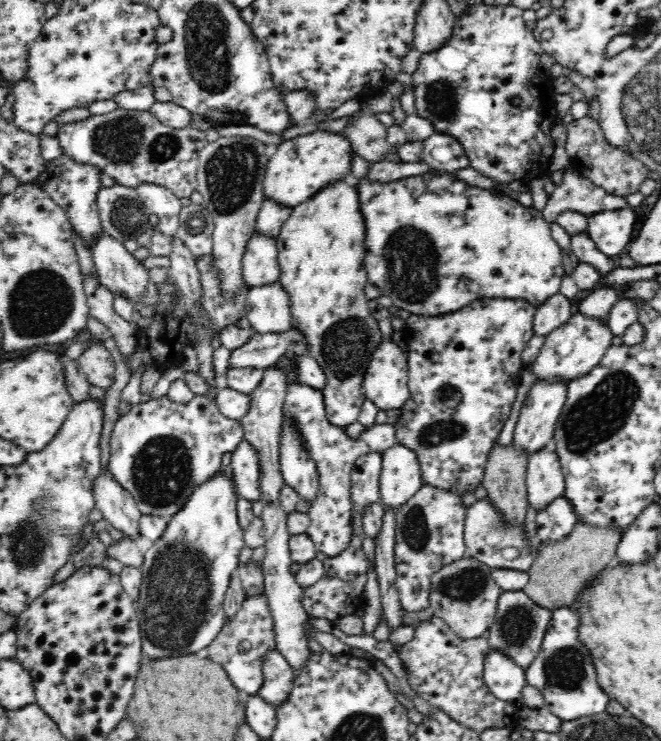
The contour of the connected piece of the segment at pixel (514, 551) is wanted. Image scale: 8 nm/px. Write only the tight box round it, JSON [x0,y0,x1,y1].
[463,498,534,572]

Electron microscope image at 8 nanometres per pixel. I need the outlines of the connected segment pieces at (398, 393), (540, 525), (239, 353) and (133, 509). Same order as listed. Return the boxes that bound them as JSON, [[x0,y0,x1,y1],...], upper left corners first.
[[362,338,410,410],[536,497,578,543],[227,329,295,370],[94,472,143,540]]

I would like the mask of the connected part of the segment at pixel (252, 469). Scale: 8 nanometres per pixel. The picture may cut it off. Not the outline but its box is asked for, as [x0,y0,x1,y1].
[230,441,259,500]

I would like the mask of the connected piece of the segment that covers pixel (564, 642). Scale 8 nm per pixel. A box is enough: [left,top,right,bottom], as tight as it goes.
[525,606,610,722]

